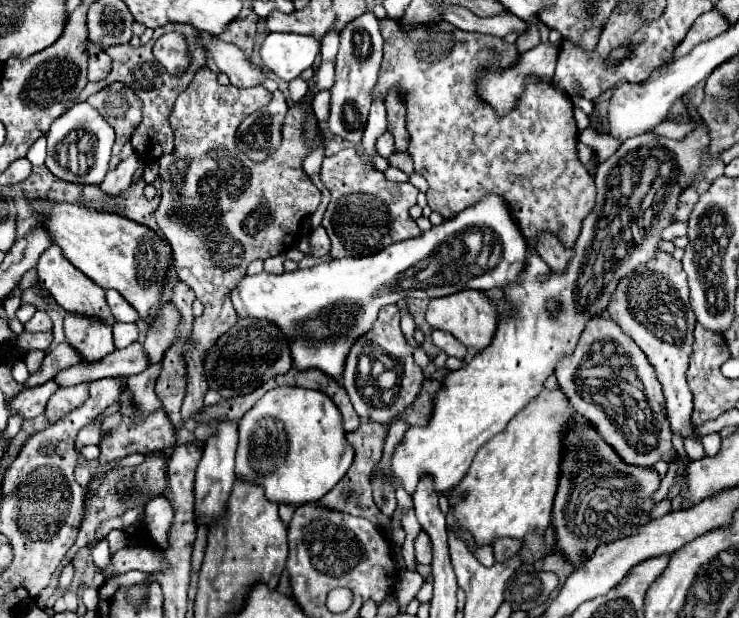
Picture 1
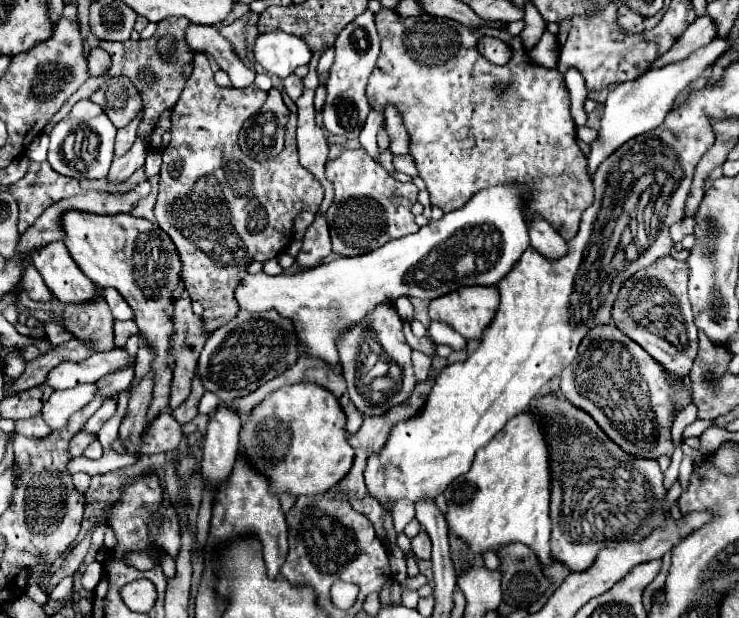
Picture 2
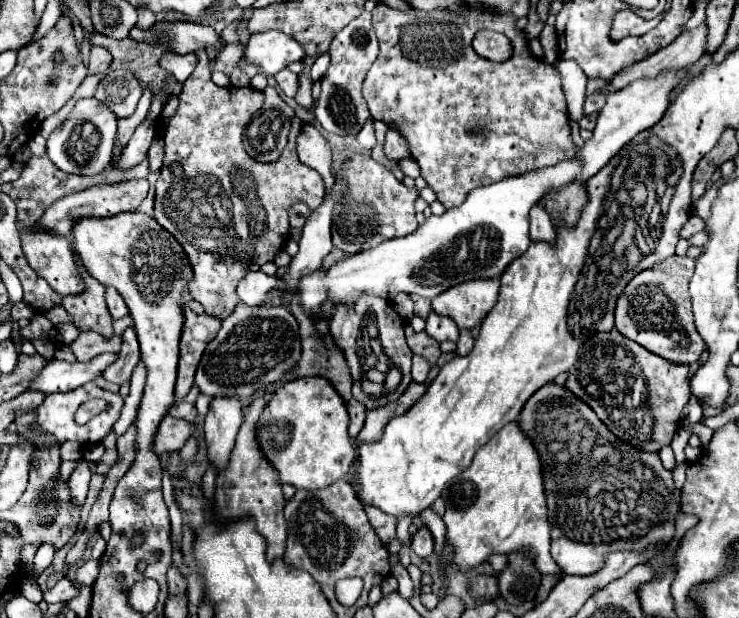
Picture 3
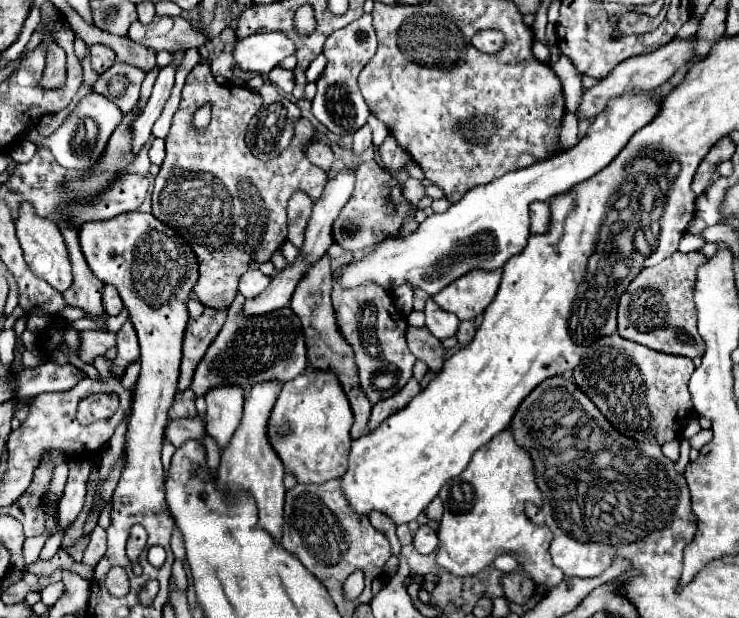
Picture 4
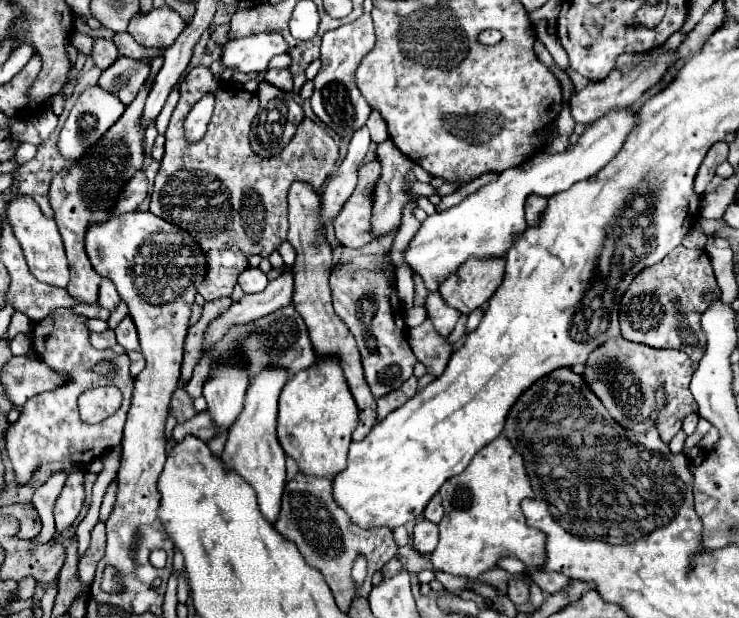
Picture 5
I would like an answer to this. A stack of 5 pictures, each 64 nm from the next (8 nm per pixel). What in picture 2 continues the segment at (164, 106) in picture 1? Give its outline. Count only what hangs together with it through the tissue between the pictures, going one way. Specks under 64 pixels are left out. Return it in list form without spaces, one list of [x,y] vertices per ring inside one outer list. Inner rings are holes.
[[[154,34],[148,40],[138,40],[138,42],[134,42],[134,40],[124,40],[124,42],[100,40],[100,48],[104,48],[114,58],[108,74],[110,76],[128,76],[136,84],[136,88],[144,100],[144,120],[138,128],[138,134],[148,134],[150,146],[156,150],[162,150],[170,142],[170,114],[182,94],[186,78],[182,76],[180,64],[176,64],[176,58],[180,56],[178,44],[174,44],[174,52],[172,52],[174,58],[166,58],[166,54],[158,52],[158,40],[160,40],[158,34]]]

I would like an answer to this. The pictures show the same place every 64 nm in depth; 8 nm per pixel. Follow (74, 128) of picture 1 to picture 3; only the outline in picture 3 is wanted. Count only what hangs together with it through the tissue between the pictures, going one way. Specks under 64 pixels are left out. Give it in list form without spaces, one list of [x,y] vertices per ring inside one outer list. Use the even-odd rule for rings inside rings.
[[[82,98],[76,102],[74,110],[70,112],[68,120],[56,128],[48,142],[46,150],[50,160],[64,172],[68,174],[102,174],[112,160],[112,146],[116,138],[116,116],[112,116],[112,110],[106,104],[100,104],[96,98]],[[84,122],[94,124],[94,136],[92,138],[82,138],[82,126]]]

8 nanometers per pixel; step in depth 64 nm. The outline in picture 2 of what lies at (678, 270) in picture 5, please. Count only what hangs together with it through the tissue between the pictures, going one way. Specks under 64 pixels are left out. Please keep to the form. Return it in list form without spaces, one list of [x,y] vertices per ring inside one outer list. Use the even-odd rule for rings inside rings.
[[[664,256],[652,266],[636,272],[620,288],[612,308],[612,320],[620,332],[638,342],[652,358],[656,358],[668,372],[686,376],[698,352],[698,328],[692,320],[688,300],[688,262]]]

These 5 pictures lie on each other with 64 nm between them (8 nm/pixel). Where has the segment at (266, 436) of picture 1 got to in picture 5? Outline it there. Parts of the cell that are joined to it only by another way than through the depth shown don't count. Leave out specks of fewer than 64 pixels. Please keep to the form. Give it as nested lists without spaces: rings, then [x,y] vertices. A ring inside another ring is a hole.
[[[320,360],[292,376],[280,394],[278,410],[278,440],[288,456],[298,462],[298,468],[306,474],[332,478],[346,468],[348,446],[352,432],[358,424],[358,408],[352,400],[344,372],[336,360]]]

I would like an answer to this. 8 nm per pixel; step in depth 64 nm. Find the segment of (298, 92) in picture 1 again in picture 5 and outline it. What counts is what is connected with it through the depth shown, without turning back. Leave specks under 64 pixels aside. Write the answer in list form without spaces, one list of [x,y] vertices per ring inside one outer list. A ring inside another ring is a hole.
[[[270,68],[264,74],[264,80],[276,88],[282,88],[286,92],[292,92],[292,74],[290,70],[278,70],[278,68]]]

